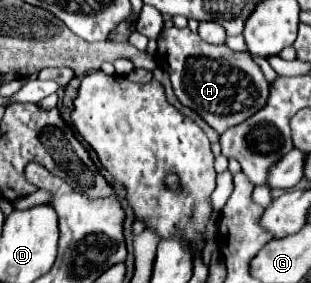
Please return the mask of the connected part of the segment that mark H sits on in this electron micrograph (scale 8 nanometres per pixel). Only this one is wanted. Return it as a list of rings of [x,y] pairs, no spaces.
[[[189,27],[163,29],[157,43],[159,49],[155,59],[161,59],[163,69],[169,73],[177,99],[199,113],[217,133],[247,121],[247,117],[265,107],[269,83],[249,51],[231,51],[227,45],[209,45]]]

